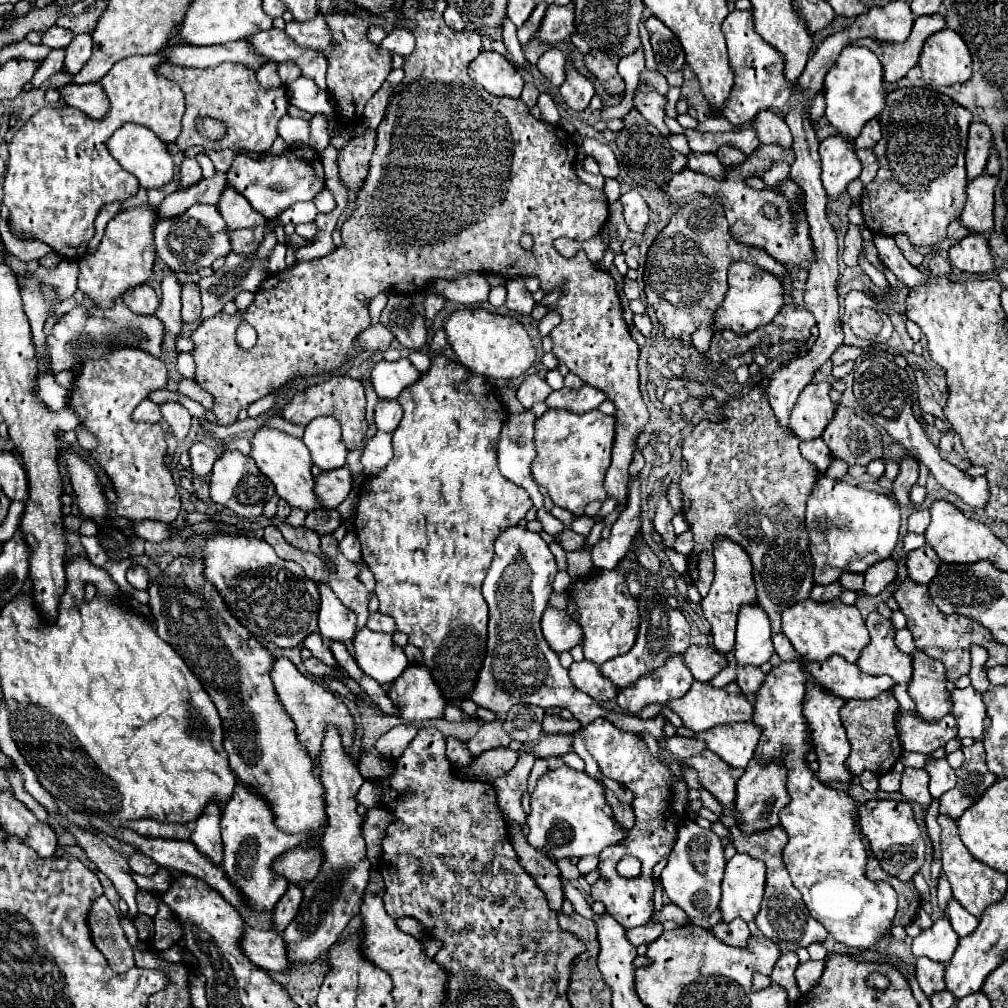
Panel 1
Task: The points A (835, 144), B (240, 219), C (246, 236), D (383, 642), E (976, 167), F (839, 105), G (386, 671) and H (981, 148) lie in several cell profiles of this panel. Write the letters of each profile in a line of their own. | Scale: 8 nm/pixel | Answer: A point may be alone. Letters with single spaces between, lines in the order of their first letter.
A
B
C
D G
E H
F

